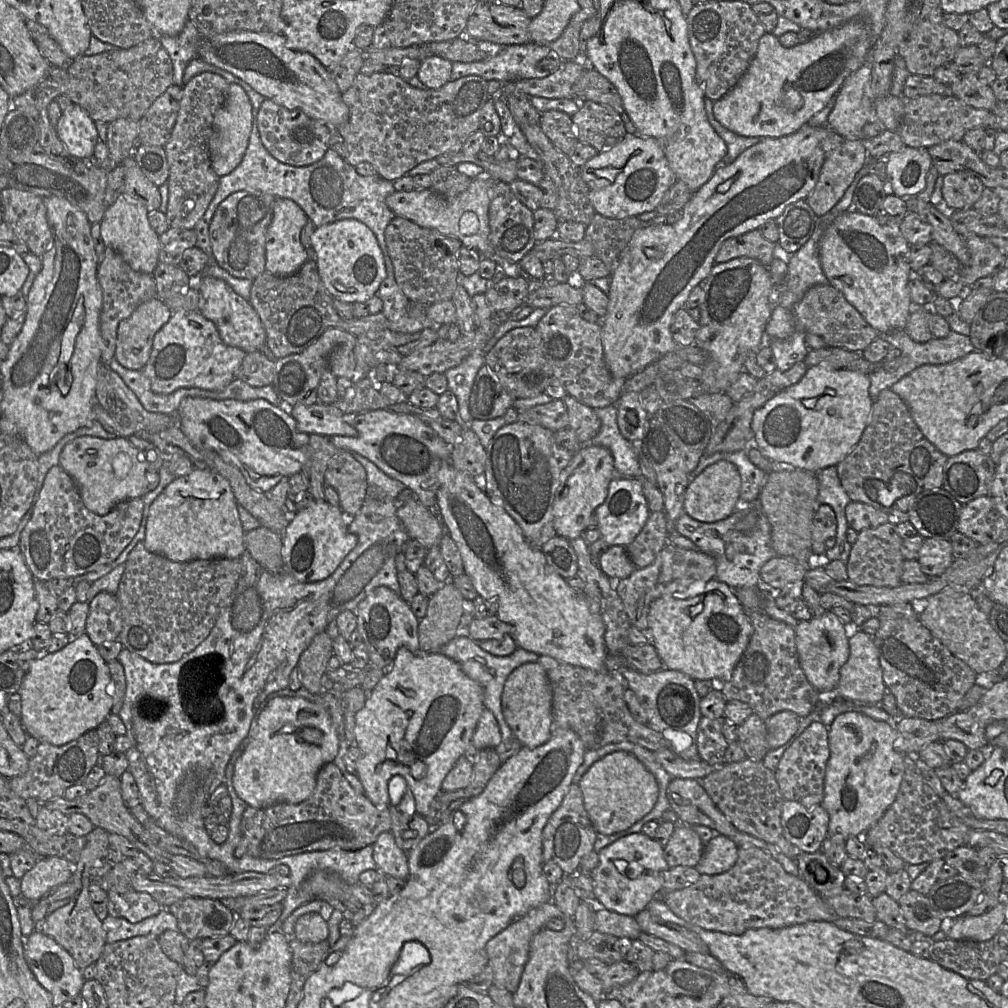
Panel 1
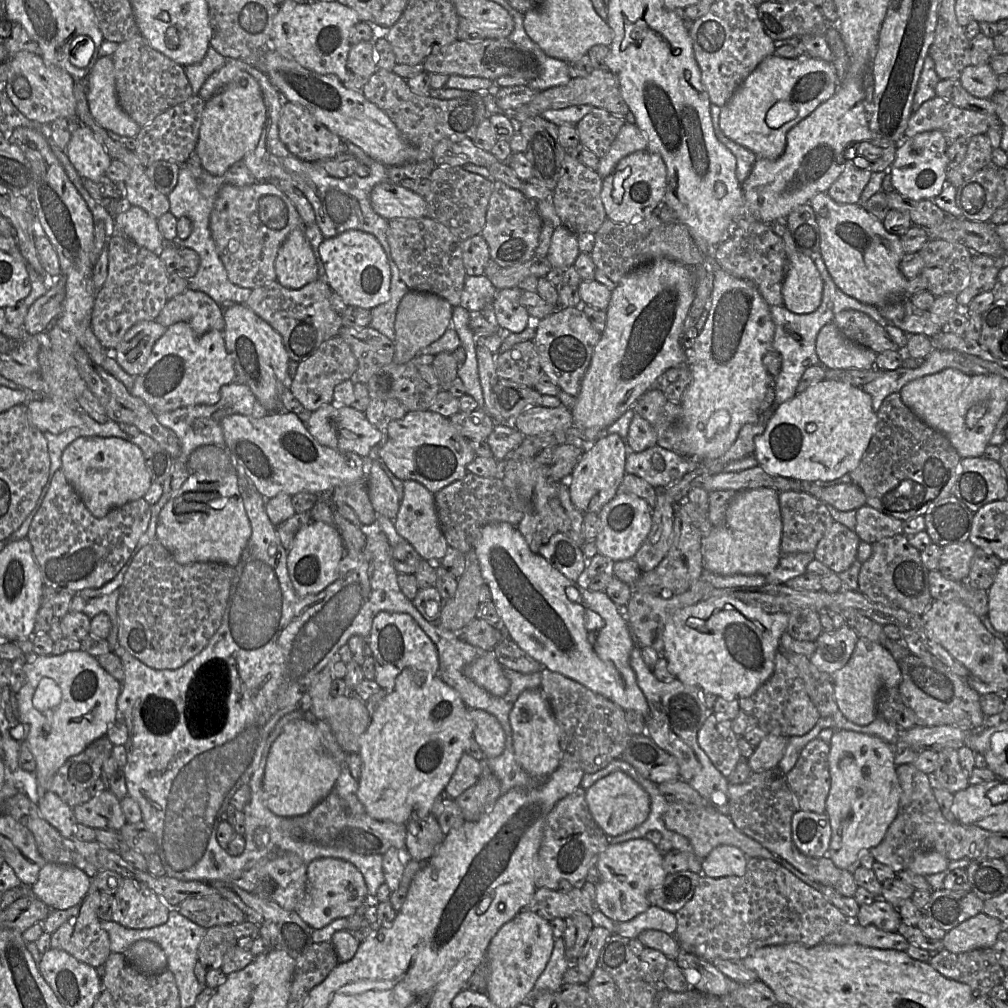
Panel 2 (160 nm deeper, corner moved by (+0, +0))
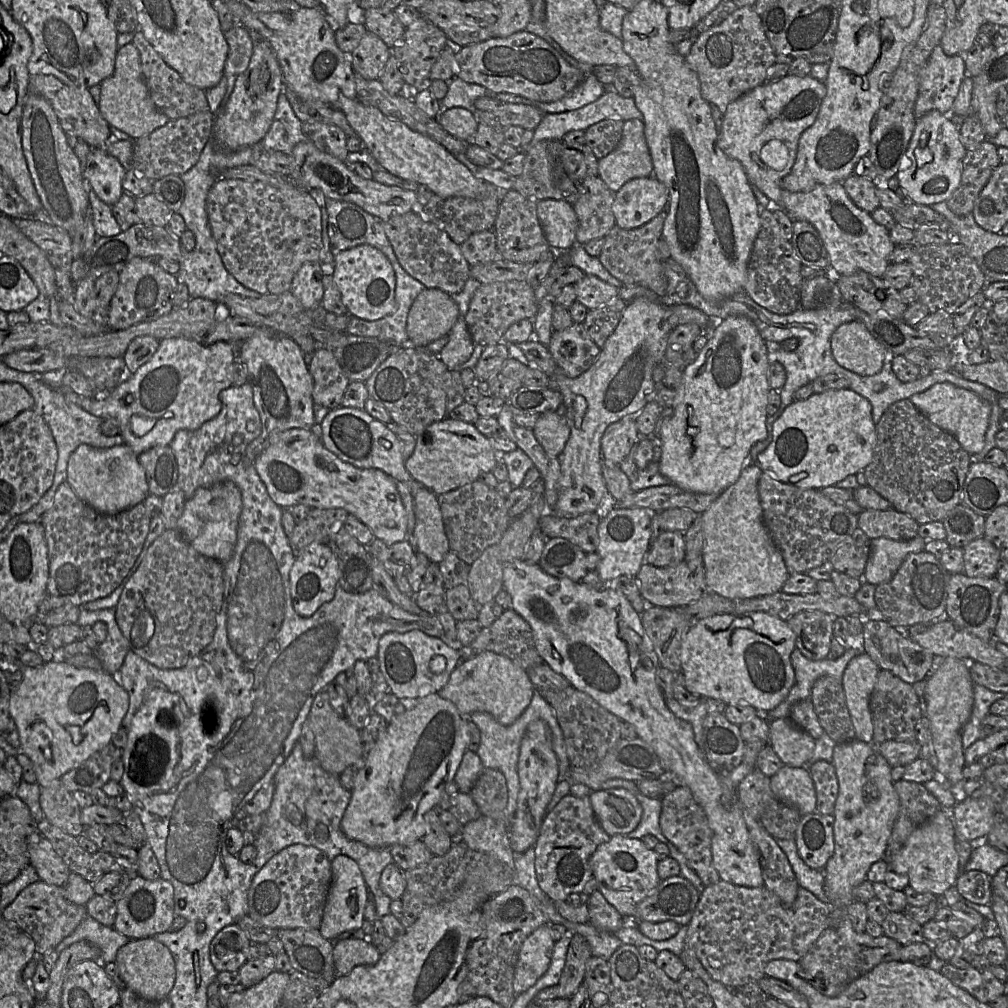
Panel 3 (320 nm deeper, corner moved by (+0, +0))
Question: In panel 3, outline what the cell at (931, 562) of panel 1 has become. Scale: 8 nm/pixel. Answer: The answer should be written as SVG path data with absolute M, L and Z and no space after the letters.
M984 537L963 547L964 574L969 577L995 577L999 562L999 550Z

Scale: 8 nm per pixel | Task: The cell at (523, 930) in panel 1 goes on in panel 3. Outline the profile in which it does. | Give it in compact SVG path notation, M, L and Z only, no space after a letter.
M546 925L537 928L524 940L513 981L517 996L531 988L548 970L554 944L555 941Z

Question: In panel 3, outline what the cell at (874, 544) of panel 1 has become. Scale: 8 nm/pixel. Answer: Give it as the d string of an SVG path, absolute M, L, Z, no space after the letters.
M927 551L912 553L889 581L876 586L876 605L886 620L896 628L905 629L913 624L936 621L946 616L950 576L933 554Z

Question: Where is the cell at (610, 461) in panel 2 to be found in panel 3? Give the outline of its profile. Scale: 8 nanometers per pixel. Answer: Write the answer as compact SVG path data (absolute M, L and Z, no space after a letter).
M625 416L610 424L601 439L603 461L620 465L628 456L635 443L640 440L635 416Z

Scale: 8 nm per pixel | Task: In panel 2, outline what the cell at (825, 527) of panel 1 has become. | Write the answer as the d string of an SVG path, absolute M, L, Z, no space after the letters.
M834 521L818 542L813 554L816 560L840 574L857 560L860 542L855 530Z

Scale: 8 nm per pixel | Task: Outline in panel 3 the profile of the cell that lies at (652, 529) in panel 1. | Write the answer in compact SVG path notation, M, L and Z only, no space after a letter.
M663 531L651 544L645 563L654 567L677 565L685 560L685 539L681 531Z

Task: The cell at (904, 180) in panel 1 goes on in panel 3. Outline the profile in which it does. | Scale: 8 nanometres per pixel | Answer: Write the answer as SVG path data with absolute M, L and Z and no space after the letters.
M934 110L918 118L906 150L905 163L896 174L908 201L928 206L946 202L960 184L966 153L960 141L959 126L947 114Z

